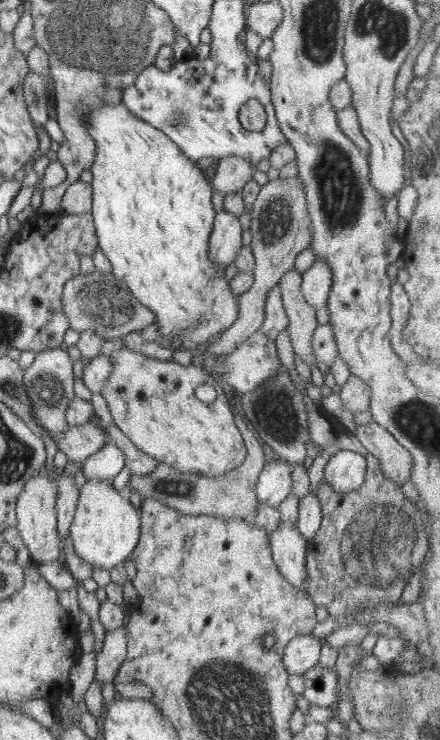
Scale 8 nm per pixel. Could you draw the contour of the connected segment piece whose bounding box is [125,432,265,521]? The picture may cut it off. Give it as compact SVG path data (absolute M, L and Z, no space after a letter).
M244 432L242 436L247 455L242 464L234 470L224 472L214 479L208 479L200 476L198 472L182 473L166 463L159 463L148 475L131 474L125 493L136 491L142 498L145 496L155 498L162 502L161 504L180 510L181 514L212 514L213 518L240 518L252 521L260 504L256 484L265 465L264 449L261 440L254 436L254 432Z

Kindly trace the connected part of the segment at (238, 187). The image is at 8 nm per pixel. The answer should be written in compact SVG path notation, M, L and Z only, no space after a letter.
M227 156L217 160L216 172L211 186L216 192L226 195L242 191L242 187L252 179L255 166L240 156Z

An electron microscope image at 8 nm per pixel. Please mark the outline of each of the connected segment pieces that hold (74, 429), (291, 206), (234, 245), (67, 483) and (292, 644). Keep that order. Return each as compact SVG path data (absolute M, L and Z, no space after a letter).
M88 421L82 425L69 426L60 435L57 446L66 454L68 461L83 463L108 441L102 427Z
M270 180L261 186L251 211L251 252L255 257L253 283L246 293L237 298L239 314L234 324L230 325L216 342L210 344L206 352L212 353L214 357L226 355L248 337L258 333L260 325L264 322L265 303L270 290L279 283L286 272L293 269L297 255L310 248L311 224L304 184L299 180Z
M226 210L216 213L207 250L211 262L224 270L235 262L243 246L242 236L243 231L236 214Z
M66 472L57 476L58 483L56 483L56 515L57 515L57 529L60 540L68 537L70 534L70 525L77 508L79 499L79 490L76 488L75 479L69 477Z
M313 635L292 638L283 652L284 668L289 674L302 674L319 664L322 641Z

